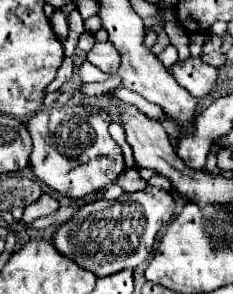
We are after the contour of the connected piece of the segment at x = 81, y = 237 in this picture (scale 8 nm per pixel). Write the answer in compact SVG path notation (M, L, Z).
M147 187L135 193L123 193L113 201L93 201L79 207L79 211L61 225L53 235L53 245L73 259L83 269L89 269L97 277L117 273L121 269L135 269L141 265L151 249L159 229L173 217L175 197L167 189Z

